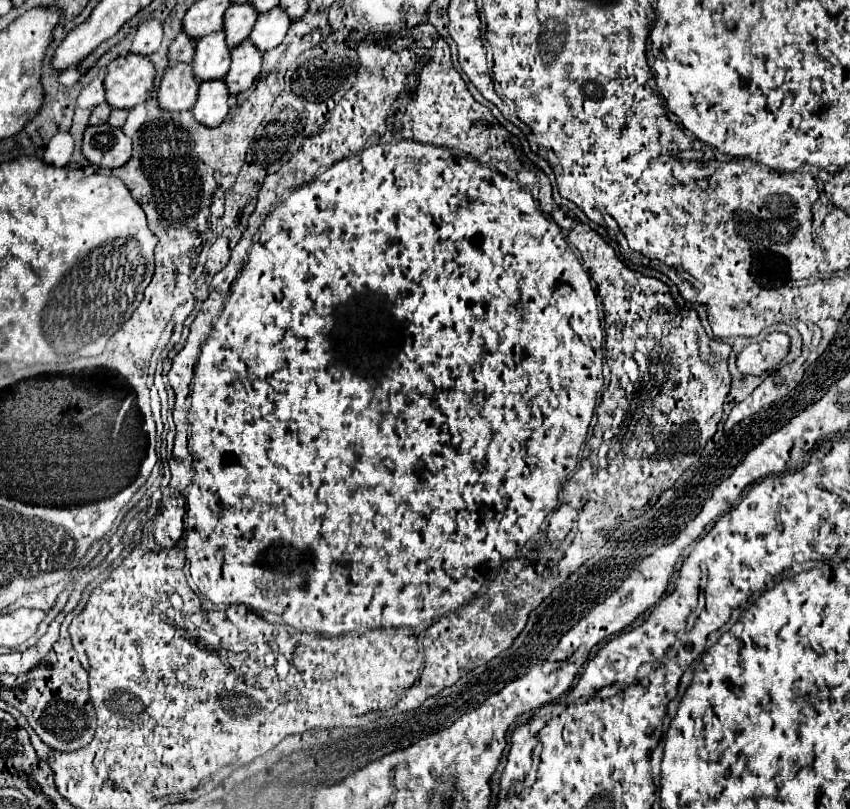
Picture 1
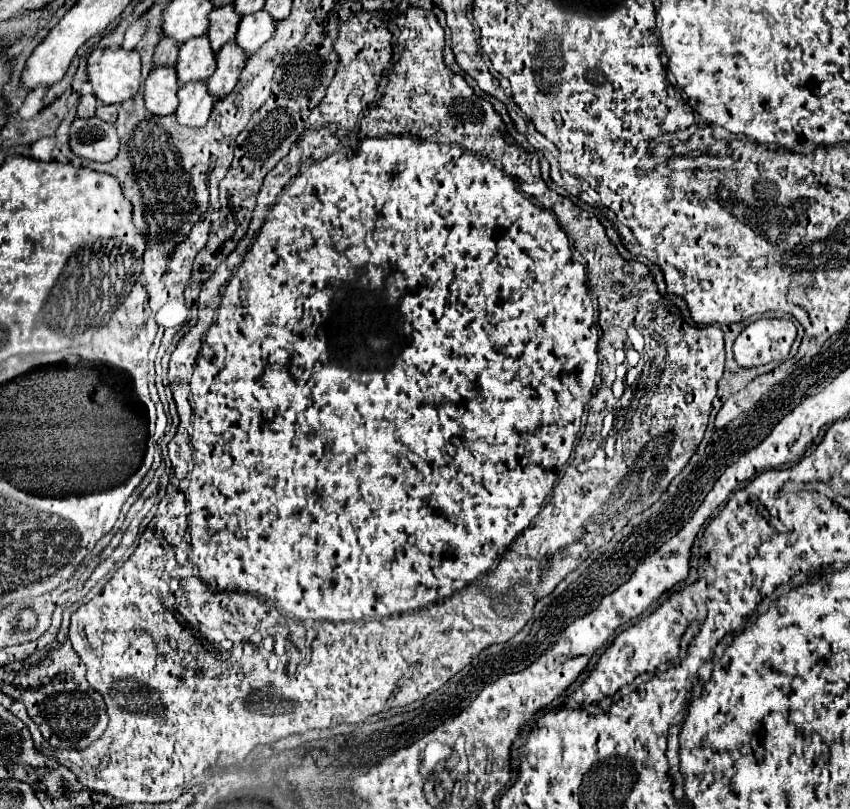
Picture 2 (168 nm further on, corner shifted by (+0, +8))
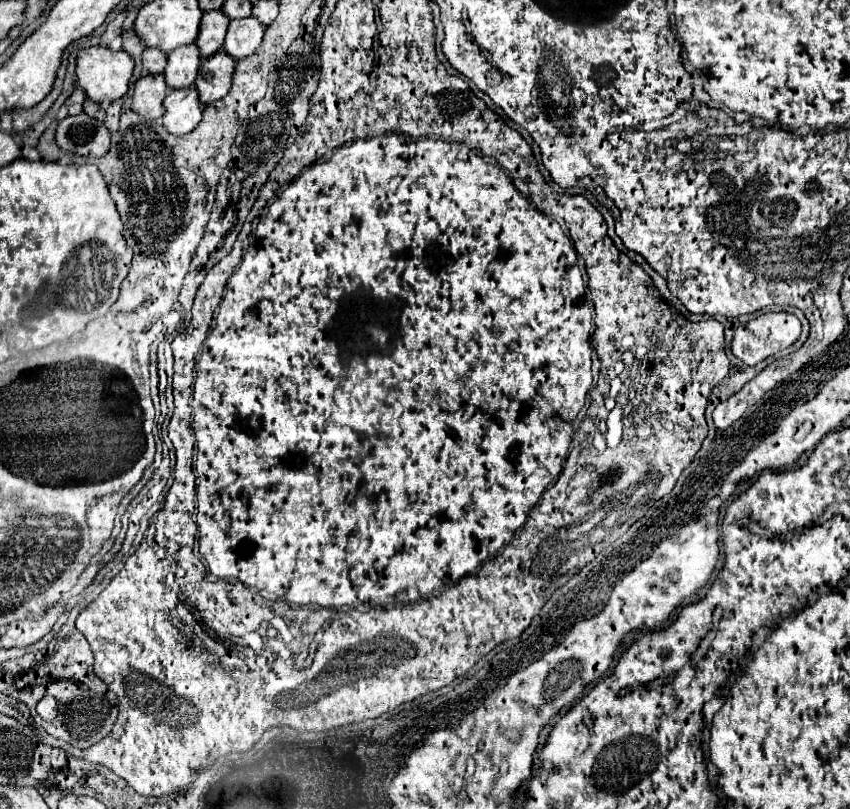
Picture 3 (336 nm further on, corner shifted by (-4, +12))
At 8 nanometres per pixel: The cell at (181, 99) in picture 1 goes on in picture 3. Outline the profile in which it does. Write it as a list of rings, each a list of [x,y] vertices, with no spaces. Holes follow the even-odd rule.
[[[143,74],[135,84],[131,108],[145,118],[161,118],[165,114],[163,100],[167,90],[163,74]]]

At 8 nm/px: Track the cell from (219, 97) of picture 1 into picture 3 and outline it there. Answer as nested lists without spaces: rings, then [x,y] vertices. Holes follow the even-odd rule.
[[[185,88],[185,90],[171,90],[165,98],[165,116],[163,126],[177,136],[189,134],[203,116],[203,102],[199,100],[197,90]]]

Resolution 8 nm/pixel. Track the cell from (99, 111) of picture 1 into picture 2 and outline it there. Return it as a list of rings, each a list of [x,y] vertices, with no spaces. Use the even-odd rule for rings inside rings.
[[[85,94],[85,96],[81,96],[81,100],[79,100],[77,116],[79,116],[79,118],[91,118],[91,116],[95,116],[95,108],[97,108],[97,100],[93,98],[93,94]]]

